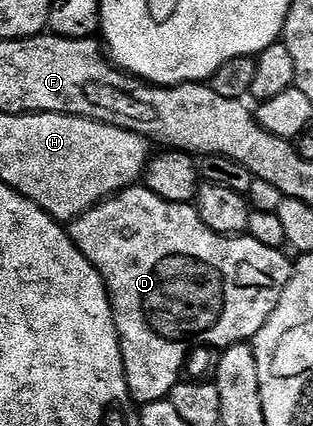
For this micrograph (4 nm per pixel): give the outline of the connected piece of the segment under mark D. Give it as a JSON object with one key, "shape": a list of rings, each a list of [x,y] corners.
{"shape":[[[146,187],[122,189],[114,197],[107,198],[100,205],[95,205],[89,211],[82,213],[78,219],[70,222],[69,232],[72,243],[79,248],[81,255],[85,255],[85,259],[89,259],[89,263],[93,263],[95,270],[103,277],[107,297],[111,300],[115,330],[119,336],[119,350],[123,356],[123,370],[129,387],[129,395],[139,407],[170,398],[173,387],[181,380],[181,374],[184,372],[192,350],[199,346],[208,346],[212,350],[222,351],[230,345],[241,345],[254,339],[261,331],[261,327],[265,327],[269,315],[273,315],[277,303],[281,303],[281,291],[285,291],[293,272],[292,258],[287,258],[283,249],[265,247],[265,243],[257,243],[257,239],[253,239],[250,235],[226,237],[224,233],[215,233],[209,227],[205,227],[194,204],[182,205],[166,201],[161,199],[161,195],[157,195],[152,189]]]}

